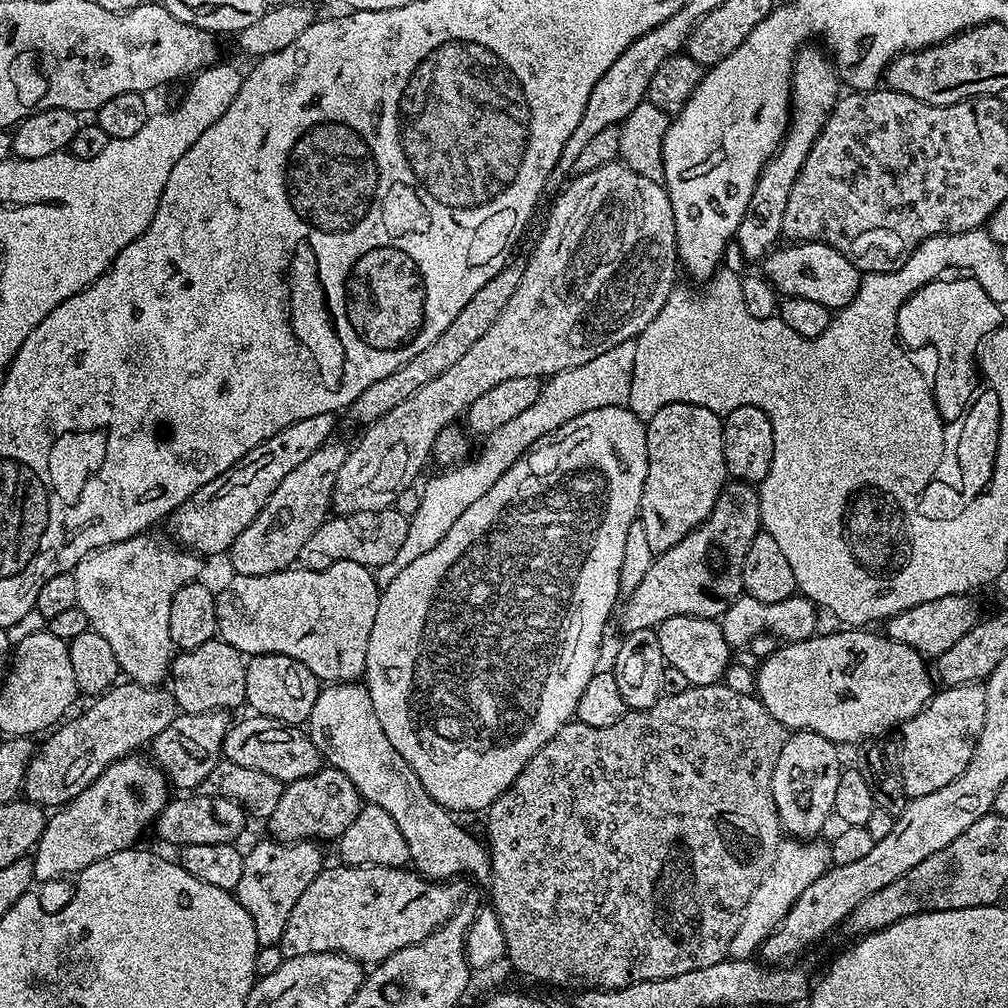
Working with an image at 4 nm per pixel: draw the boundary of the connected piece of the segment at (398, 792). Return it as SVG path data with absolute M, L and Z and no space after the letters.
M332 682L321 687L314 710L308 715L306 731L321 757L354 782L361 801L382 806L398 822L398 830L402 830L402 838L410 846L410 861L425 880L452 882L463 872L473 872L484 879L491 875L491 857L481 837L479 840L471 836L453 813L434 802L418 782L418 774L410 770L410 762L390 746L390 738L386 738L386 730L382 730L382 722L374 714L374 702L370 702L363 683Z

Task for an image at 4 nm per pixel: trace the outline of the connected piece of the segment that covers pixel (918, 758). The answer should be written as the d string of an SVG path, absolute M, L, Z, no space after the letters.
M959 684L953 688L944 686L931 696L918 714L899 725L900 772L898 778L905 796L934 794L942 786L950 786L974 758L982 726L986 722L986 690L984 684Z

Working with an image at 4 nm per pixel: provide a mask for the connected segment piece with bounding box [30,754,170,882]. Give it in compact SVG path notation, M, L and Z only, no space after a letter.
M133 754L123 756L121 760L115 760L78 798L74 798L69 804L63 805L59 810L53 811L48 816L48 822L42 832L42 838L36 843L30 859L34 866L36 880L56 880L59 876L72 876L84 872L86 866L98 862L115 852L121 852L133 847L136 840L144 831L151 829L156 819L160 817L160 811L168 804L170 799L170 781L163 770L157 768L155 763L147 755Z

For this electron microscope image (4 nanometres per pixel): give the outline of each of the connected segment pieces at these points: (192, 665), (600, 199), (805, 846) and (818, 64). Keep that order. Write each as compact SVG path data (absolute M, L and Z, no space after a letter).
M219 638L202 642L202 646L177 651L172 657L170 691L181 713L233 710L246 701L246 657L243 652Z
M613 162L569 179L560 194L532 257L527 257L522 282L518 282L518 290L514 290L494 326L490 326L446 374L438 374L434 382L426 382L422 390L394 406L390 414L367 425L361 431L364 433L360 441L351 445L334 482L333 513L344 516L356 511L391 509L397 503L395 500L415 482L424 463L430 460L438 434L459 421L456 419L467 413L468 405L482 398L486 390L498 386L498 382L510 378L550 378L562 370L574 370L574 366L590 362L590 358L606 354L606 350L618 346L618 342L635 340L654 318L658 318L658 310L666 306L672 289L678 284L674 212L663 183L651 175L630 170L622 162Z
M788 838L783 841L774 858L774 866L762 878L758 890L750 894L750 902L746 902L746 910L742 914L742 926L738 926L738 934L730 942L730 956L734 960L746 960L757 955L758 949L764 940L798 902L798 896L810 882L817 880L823 872L830 867L830 848L827 843L823 844L823 839L812 838L805 842L800 838Z
M820 46L812 47L801 47L796 54L796 61L792 63L792 98L784 141L764 164L754 186L754 194L750 194L746 214L742 214L742 222L738 222L734 244L740 247L741 254L748 260L763 261L777 247L776 239L782 236L782 218L786 218L786 202L790 198L790 190L794 190L794 182L810 154L812 143L828 121L828 113L842 92L841 81L827 51Z

